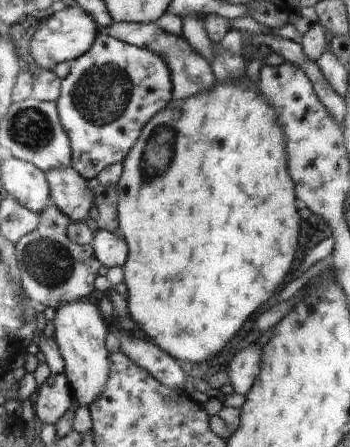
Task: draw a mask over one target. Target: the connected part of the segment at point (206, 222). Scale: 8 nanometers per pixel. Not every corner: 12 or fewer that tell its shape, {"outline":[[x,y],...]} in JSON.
{"outline":[[247,79],[124,159],[127,307],[206,363],[292,267],[287,136]]}

